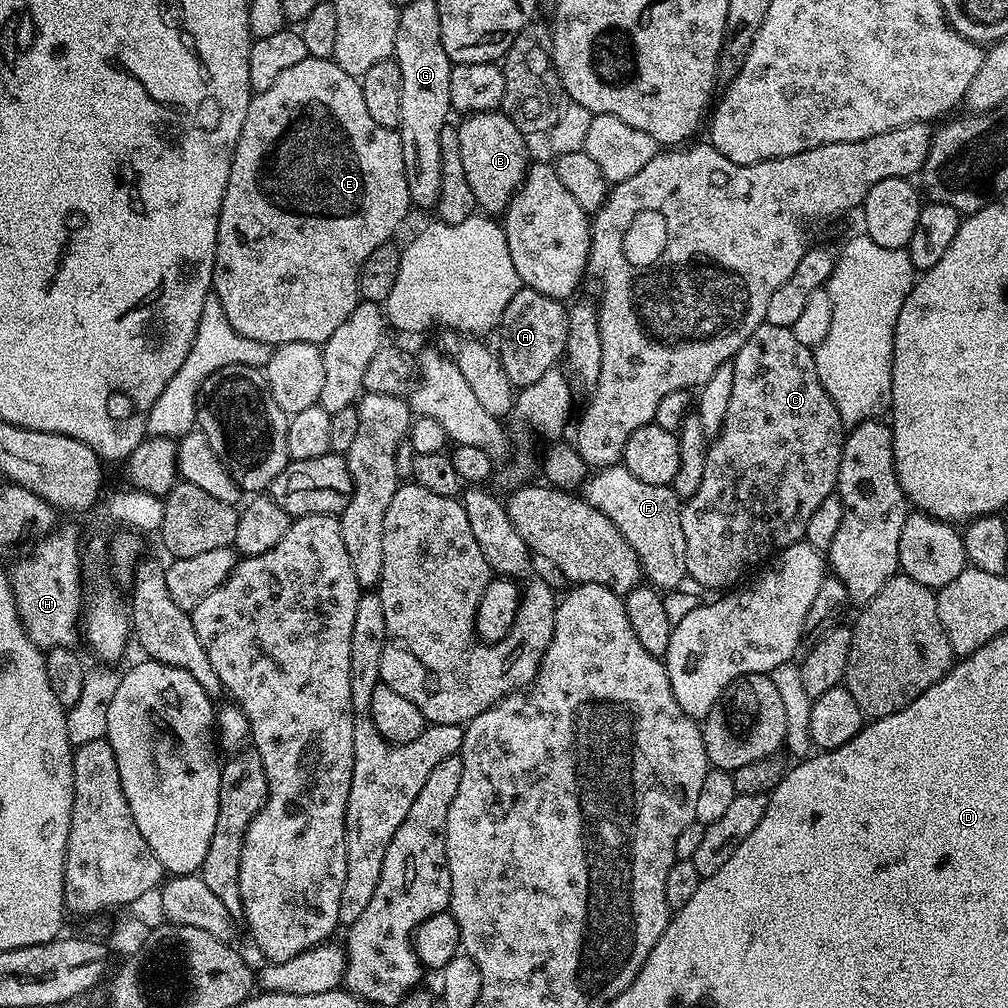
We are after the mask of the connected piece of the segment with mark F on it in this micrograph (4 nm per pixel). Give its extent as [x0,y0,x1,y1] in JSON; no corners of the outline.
[582,463,688,590]

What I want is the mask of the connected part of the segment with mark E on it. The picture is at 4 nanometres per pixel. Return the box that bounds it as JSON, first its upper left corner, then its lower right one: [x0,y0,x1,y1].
[212,56,411,346]

